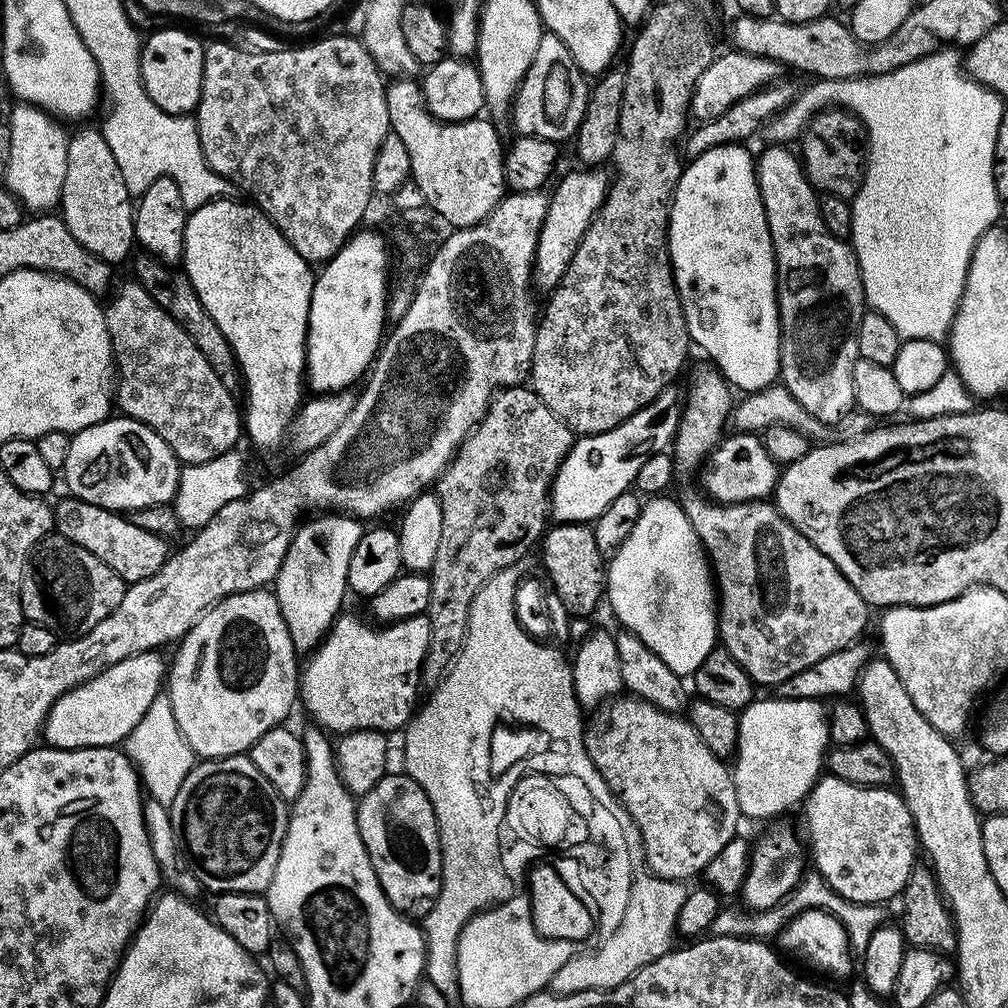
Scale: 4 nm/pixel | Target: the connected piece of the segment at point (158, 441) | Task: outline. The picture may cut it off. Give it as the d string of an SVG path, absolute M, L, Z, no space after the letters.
M116 414L103 420L101 424L84 428L72 436L70 454L66 454L62 475L71 495L99 508L109 508L111 512L131 514L155 504L171 505L176 499L181 467L170 446L166 446L166 442L162 442L162 438L158 438L158 434L150 430L150 426L131 420L123 414Z

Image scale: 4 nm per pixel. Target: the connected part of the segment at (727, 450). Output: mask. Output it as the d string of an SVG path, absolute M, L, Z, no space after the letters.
M737 431L736 436L725 435L708 453L703 465L703 491L718 504L745 504L748 500L768 500L775 493L781 469L766 450L763 439L750 432Z

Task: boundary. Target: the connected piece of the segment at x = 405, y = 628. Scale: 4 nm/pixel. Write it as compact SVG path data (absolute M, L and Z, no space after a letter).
M427 615L383 626L368 624L360 616L337 616L319 648L305 664L303 661L298 676L299 699L320 719L319 727L329 734L371 729L392 734L395 728L400 730L407 725L417 707L416 687L419 689L422 684L420 667L430 646Z

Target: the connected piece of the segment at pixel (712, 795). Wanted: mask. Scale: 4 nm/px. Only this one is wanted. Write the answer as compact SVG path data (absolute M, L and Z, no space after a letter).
M624 694L613 699L611 703L601 707L593 716L596 717L593 718L592 725L587 725L584 728L584 745L594 762L594 766L602 774L608 789L616 795L616 799L619 800L622 807L627 810L630 818L637 824L637 828L641 832L641 841L644 843L643 863L646 865L647 871L653 876L661 876L667 880L681 882L688 882L691 876L699 877L710 862L710 858L716 857L722 851L722 846L726 846L726 842L730 842L738 835L739 828L736 827L742 823L740 807L738 806L738 794L734 790L729 765L721 757L710 754L710 749L707 748L706 742L702 742L702 738L698 738L698 730L694 730L694 726L689 724L683 715L675 712L664 712L661 708L655 708L653 704L647 704L645 700L631 694Z

